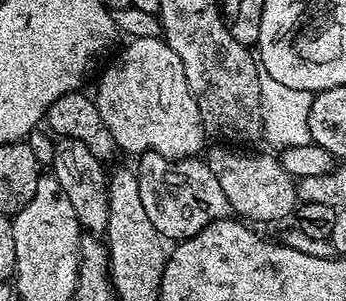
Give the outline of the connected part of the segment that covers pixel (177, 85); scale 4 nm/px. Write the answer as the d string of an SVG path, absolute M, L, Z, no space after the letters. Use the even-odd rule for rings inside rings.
M149 34L134 40L101 73L100 84L94 90L98 113L102 113L121 152L129 151L133 157L139 157L146 151L157 151L167 159L199 156L206 147L206 124L186 81L182 61L167 39L155 39L155 34Z

